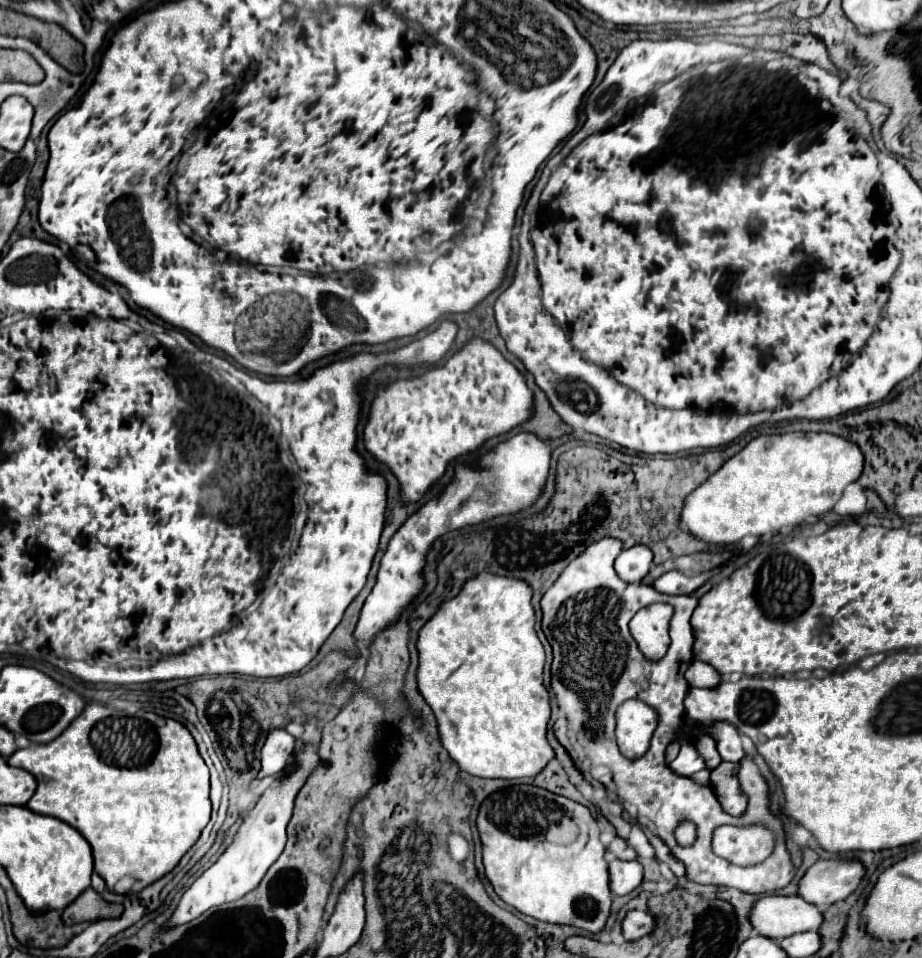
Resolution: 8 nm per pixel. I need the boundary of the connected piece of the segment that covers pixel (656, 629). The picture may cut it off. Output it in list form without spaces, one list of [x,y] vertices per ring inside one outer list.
[[[651,604],[633,616],[631,634],[646,658],[659,660],[666,654],[671,616],[673,608],[669,604]]]

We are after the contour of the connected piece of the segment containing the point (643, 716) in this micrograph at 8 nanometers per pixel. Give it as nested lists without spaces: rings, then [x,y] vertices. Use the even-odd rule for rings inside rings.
[[[627,700],[617,708],[617,744],[625,758],[641,758],[651,744],[659,714],[641,700]]]

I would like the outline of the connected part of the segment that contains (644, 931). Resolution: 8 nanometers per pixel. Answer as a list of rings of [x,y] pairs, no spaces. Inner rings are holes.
[[[633,910],[623,920],[623,936],[625,940],[637,940],[643,936],[651,936],[655,930],[655,916],[649,912]]]

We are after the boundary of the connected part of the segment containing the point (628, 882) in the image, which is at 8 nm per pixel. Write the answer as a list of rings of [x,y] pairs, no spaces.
[[[619,858],[609,860],[609,874],[611,874],[611,890],[615,896],[629,894],[643,882],[643,866],[637,860],[633,862],[625,862]]]

